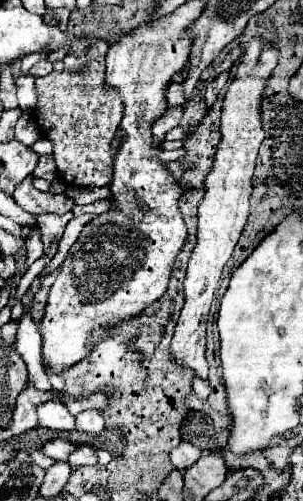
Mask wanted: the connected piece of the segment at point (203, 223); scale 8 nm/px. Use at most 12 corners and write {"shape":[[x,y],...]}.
{"shape":[[253,39],[221,111],[171,361],[207,379],[205,323],[249,217],[277,51]]}

